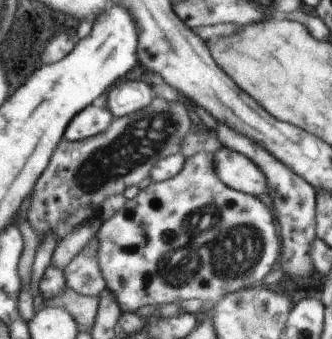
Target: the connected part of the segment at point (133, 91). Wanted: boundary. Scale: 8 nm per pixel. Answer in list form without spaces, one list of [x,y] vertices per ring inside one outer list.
[[[123,80],[110,90],[108,104],[117,118],[125,117],[149,108],[156,96],[155,88],[147,82]]]

